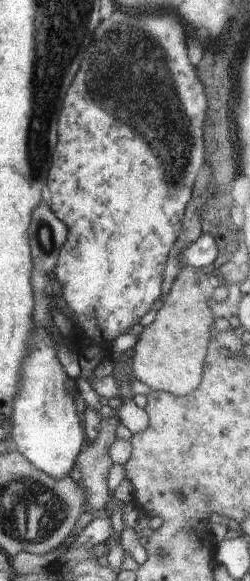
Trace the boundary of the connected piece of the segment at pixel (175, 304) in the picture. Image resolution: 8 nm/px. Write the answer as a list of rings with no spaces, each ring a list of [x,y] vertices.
[[[184,266],[172,282],[172,288],[157,309],[156,320],[144,327],[132,354],[133,376],[148,388],[175,396],[191,395],[203,382],[206,348],[210,347],[210,326],[214,314],[206,304],[204,292],[194,278],[194,268]]]

